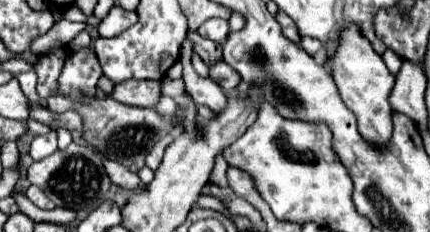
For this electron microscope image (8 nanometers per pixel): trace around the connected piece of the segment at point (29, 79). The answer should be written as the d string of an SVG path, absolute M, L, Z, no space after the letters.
M27 71L27 73L19 73L17 75L17 81L21 83L21 89L23 89L23 93L25 93L25 97L29 99L29 101L35 101L35 103L39 103L39 105L43 105L41 103L41 99L39 99L39 95L37 95L37 73L35 71Z

